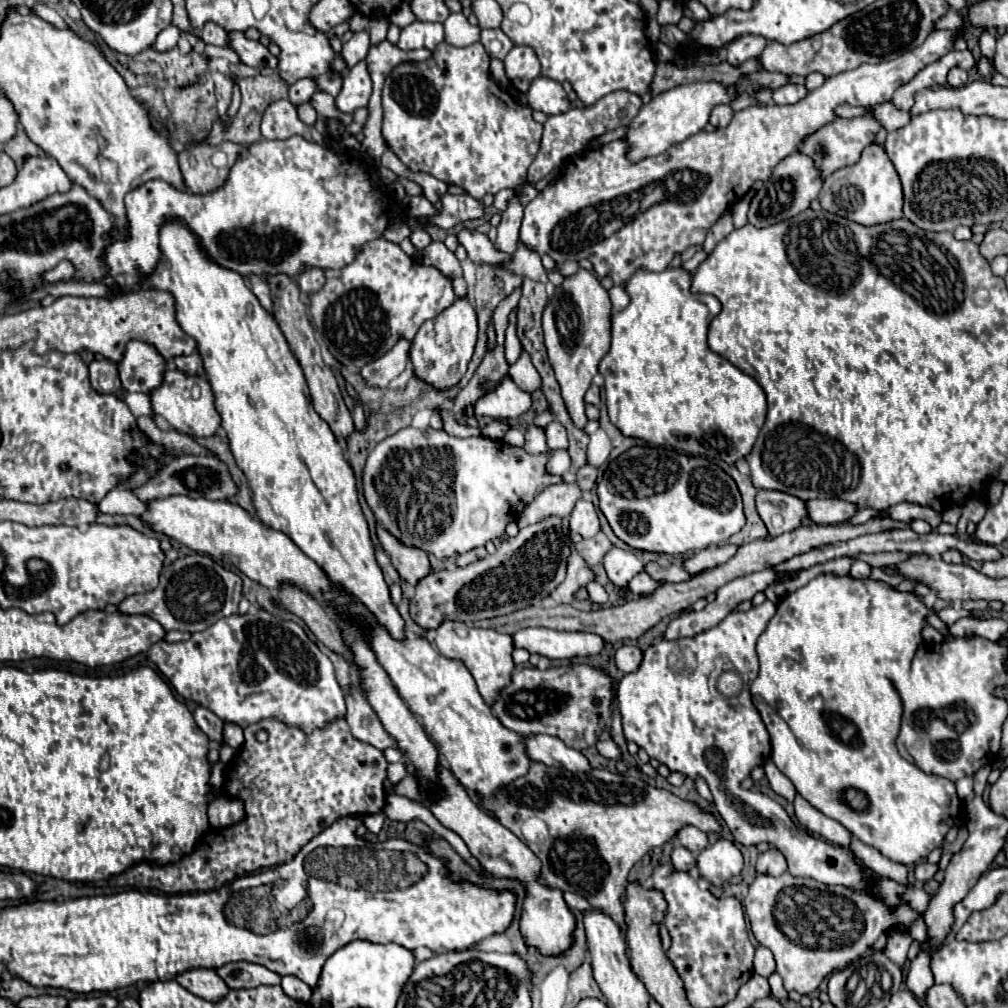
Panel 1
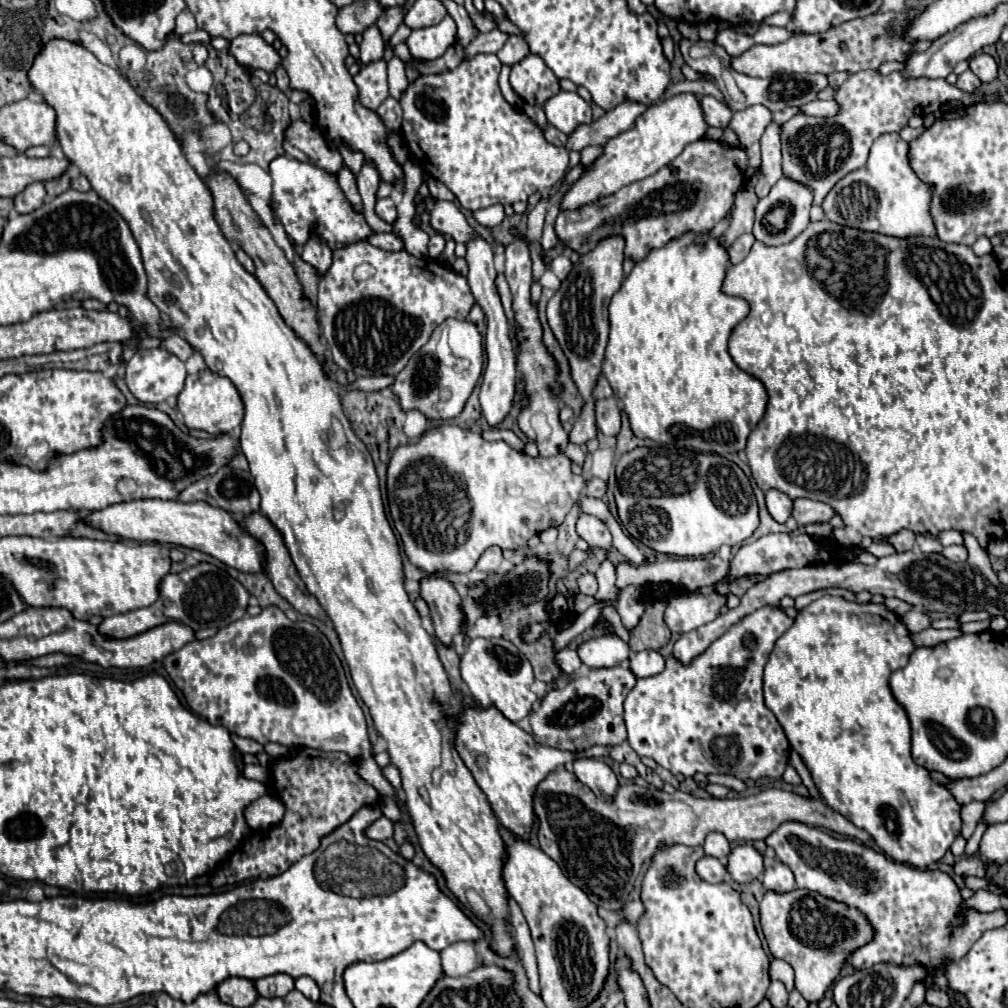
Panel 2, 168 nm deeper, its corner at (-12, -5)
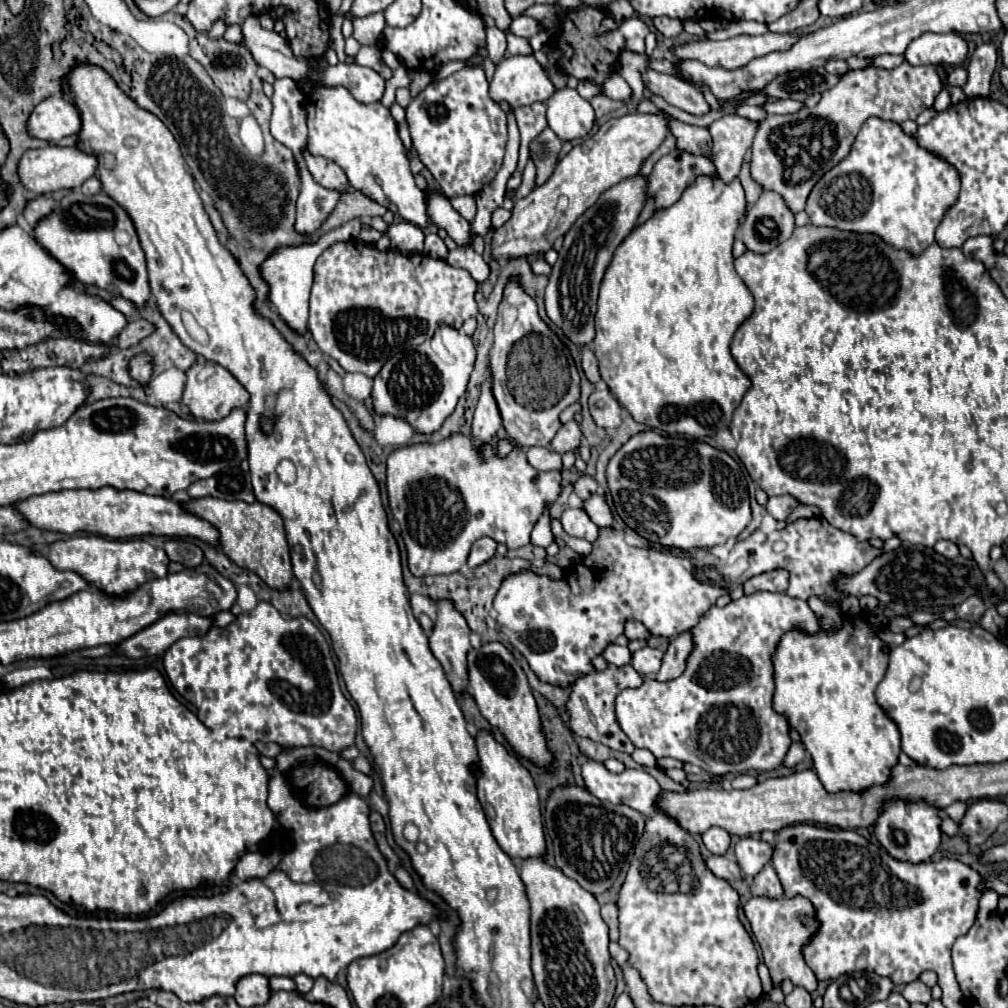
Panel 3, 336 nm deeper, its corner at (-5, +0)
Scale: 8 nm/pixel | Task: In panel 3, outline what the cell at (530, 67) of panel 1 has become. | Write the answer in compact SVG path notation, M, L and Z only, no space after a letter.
M533 55L505 57L497 65L495 75L489 83L489 97L495 103L505 101L513 109L531 105L535 101L545 103L553 93L553 83Z

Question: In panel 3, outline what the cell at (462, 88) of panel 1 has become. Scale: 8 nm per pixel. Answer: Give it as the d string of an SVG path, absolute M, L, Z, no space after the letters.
M479 65L465 67L443 81L429 83L407 107L407 123L409 123L411 139L419 153L419 159L431 171L431 175L435 177L435 181L441 185L443 193L449 199L479 193L483 185L493 181L493 177L497 175L503 163L505 145L507 145L507 115L497 103L491 101L487 87L489 83L485 79L483 67Z

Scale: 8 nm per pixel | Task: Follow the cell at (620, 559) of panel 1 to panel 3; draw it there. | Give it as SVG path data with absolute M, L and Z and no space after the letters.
M627 621L625 635L627 635L627 639L649 639L651 637L651 633L639 621Z

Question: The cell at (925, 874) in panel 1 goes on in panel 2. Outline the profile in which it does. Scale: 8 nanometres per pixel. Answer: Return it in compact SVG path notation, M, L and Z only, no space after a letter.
M972 856L972 858L960 858L960 860L956 860L956 864L954 864L954 874L956 876L978 876L978 878L984 878L984 874L986 874L986 866L976 858L976 856Z

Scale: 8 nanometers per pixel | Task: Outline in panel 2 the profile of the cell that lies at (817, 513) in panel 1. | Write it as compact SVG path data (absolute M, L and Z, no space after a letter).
M796 498L794 500L794 510L792 518L796 518L798 524L820 524L820 522L830 522L830 518L836 516L828 504L818 502L818 500L808 500L808 498Z

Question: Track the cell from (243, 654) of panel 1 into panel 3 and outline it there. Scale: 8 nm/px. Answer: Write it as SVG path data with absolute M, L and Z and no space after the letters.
M259 603L253 611L245 611L237 617L237 621L233 621L231 625L227 625L225 629L221 627L211 627L209 633L205 633L203 637L185 637L179 639L175 645L171 645L163 657L163 665L167 671L167 677L171 681L171 685L175 687L175 691L187 699L191 705L197 707L197 717L209 727L209 729L223 729L229 737L243 737L249 741L275 741L283 747L305 747L305 745L317 745L317 747L325 747L329 751L339 753L341 749L353 745L355 741L355 731L357 731L357 717L355 717L355 709L353 705L345 699L345 695L341 693L339 687L339 679L337 679L337 669L331 657L331 649L327 639L323 637L323 633L319 631L319 627L315 627L309 619L305 617L297 617L297 619L283 619L279 615L279 611L271 605L271 603Z

